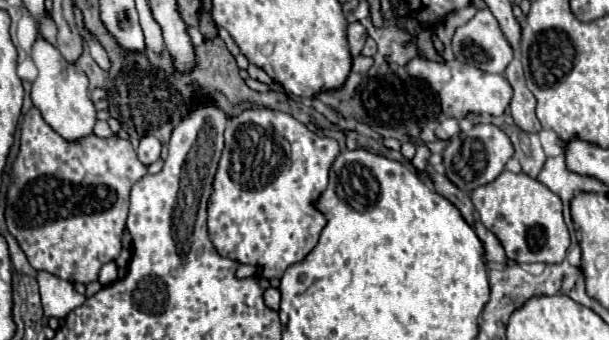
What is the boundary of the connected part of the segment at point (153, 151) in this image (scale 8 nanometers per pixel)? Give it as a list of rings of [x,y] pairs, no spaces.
[[[147,136],[141,140],[139,148],[137,148],[137,158],[149,166],[153,162],[159,160],[159,154],[161,154],[161,142],[155,138],[155,136]]]

